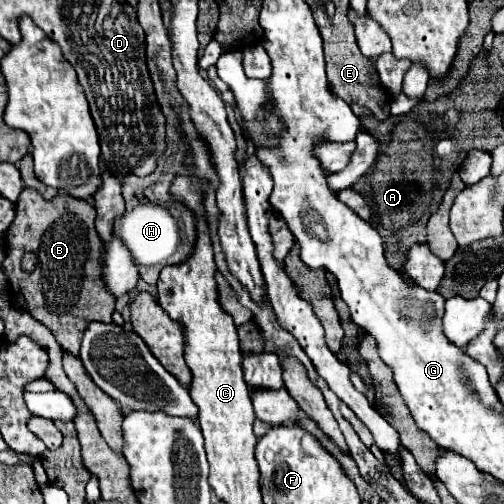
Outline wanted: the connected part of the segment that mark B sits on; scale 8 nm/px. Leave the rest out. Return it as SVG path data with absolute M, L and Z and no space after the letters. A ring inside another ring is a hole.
M23 187L15 211L17 215L3 239L3 267L9 273L11 291L23 309L53 331L65 351L77 355L87 323L109 323L115 309L115 295L107 291L103 281L103 245L95 231L95 209L69 195L55 195L47 201L35 189ZM29 251L37 255L33 273L21 269L21 259Z

